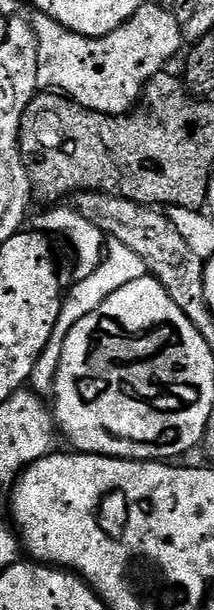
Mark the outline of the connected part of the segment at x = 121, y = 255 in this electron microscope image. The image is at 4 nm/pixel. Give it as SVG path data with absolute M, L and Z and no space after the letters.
M117 247L115 251L116 253L109 260L101 259L95 265L97 268L89 276L82 277L69 292L67 289L61 301L58 322L55 323L54 330L50 334L50 342L46 342L46 350L42 350L38 362L34 362L30 381L30 388L33 388L34 391L51 393L55 389L58 362L62 358L62 346L66 342L68 332L74 330L74 326L78 326L78 322L82 322L82 318L86 318L86 314L90 314L90 310L96 310L98 306L102 306L102 302L106 302L106 298L110 298L110 294L114 294L114 290L122 290L122 286L126 286L126 282L134 282L145 276L146 269L142 258L138 258L129 248Z

